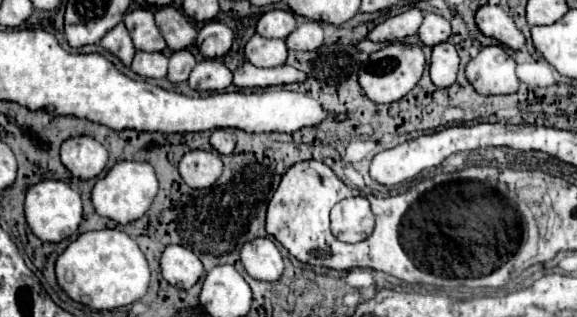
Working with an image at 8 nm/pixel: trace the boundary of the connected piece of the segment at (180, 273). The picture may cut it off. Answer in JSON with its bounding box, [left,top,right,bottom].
[160,245,204,289]

